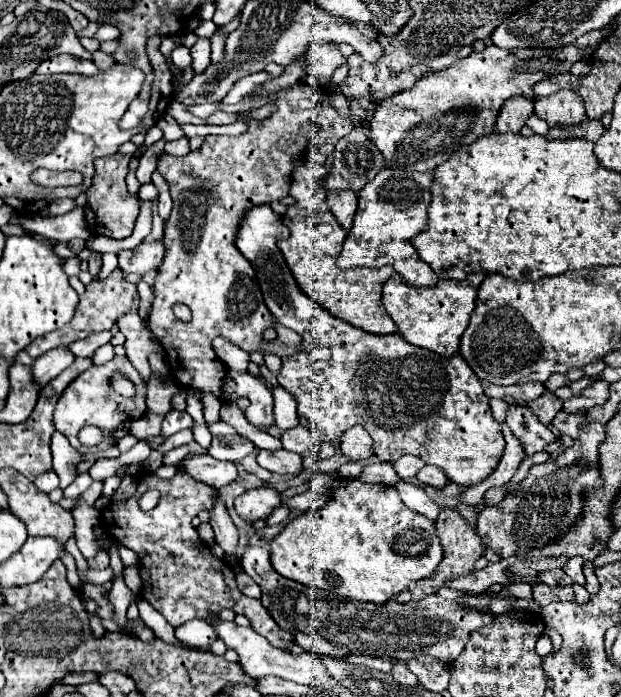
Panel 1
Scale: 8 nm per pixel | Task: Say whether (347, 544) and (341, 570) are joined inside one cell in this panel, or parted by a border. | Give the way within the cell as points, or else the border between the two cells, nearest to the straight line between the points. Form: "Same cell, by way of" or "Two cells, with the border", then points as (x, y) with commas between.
Same cell, by way of (349, 558)

